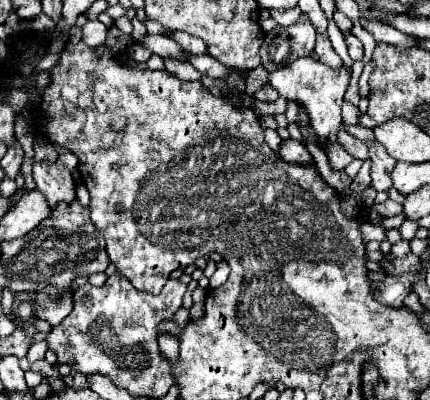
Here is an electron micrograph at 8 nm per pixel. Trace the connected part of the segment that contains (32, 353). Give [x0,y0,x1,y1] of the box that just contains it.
[27,340,48,363]

